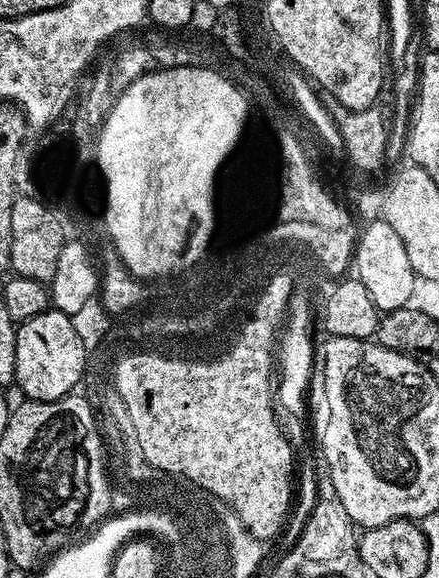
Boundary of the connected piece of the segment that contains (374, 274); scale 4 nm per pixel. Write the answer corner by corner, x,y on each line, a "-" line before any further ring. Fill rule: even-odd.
383,220
368,221
362,228
363,234
358,234
354,246
354,276
365,287
365,291
369,291
369,299
373,299
373,303
384,314
406,306
416,276
409,263
409,255
405,255
405,243
401,243
397,231
393,231
393,227

